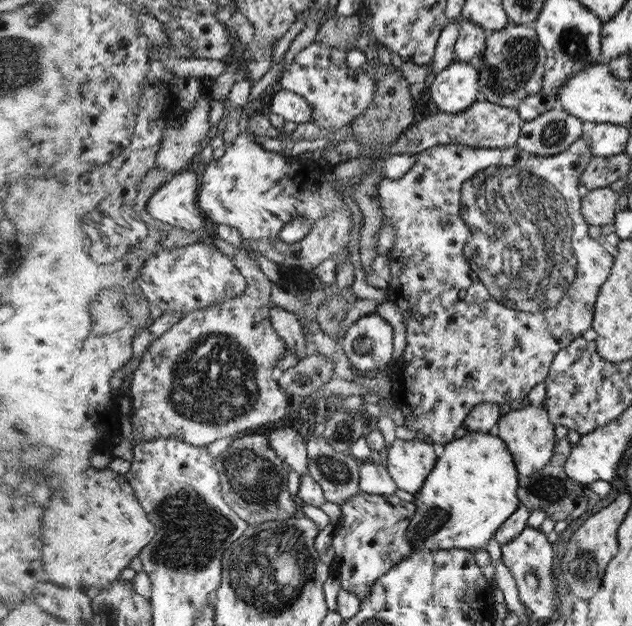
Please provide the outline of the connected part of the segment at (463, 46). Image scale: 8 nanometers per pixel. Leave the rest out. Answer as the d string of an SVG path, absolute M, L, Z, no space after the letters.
M469 20L461 22L460 35L455 43L455 59L461 62L471 62L479 60L479 55L483 57L488 46L488 31Z

